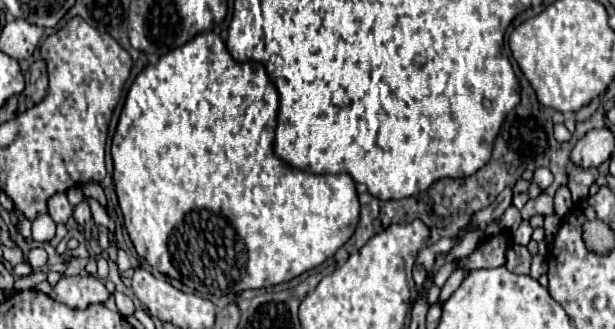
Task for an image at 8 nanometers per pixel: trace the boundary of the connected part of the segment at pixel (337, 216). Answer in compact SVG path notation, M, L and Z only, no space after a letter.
M201 32L191 42L171 50L165 54L155 66L147 66L131 84L125 106L119 117L117 134L115 134L115 146L111 146L111 156L115 164L113 182L115 192L119 198L119 206L123 212L125 228L129 232L129 238L141 258L145 258L155 270L161 274L175 278L183 282L185 286L201 292L201 294L213 294L223 296L229 292L243 292L243 290L255 290L265 288L281 282L289 282L295 276L323 264L327 258L331 258L355 232L360 216L360 204L358 193L355 192L355 182L347 174L313 174L303 172L299 168L291 168L287 162L283 162L273 154L273 138L277 128L277 108L279 108L279 94L275 90L275 84L269 80L265 66L259 62L237 62L227 52L225 42L213 34L213 32Z

